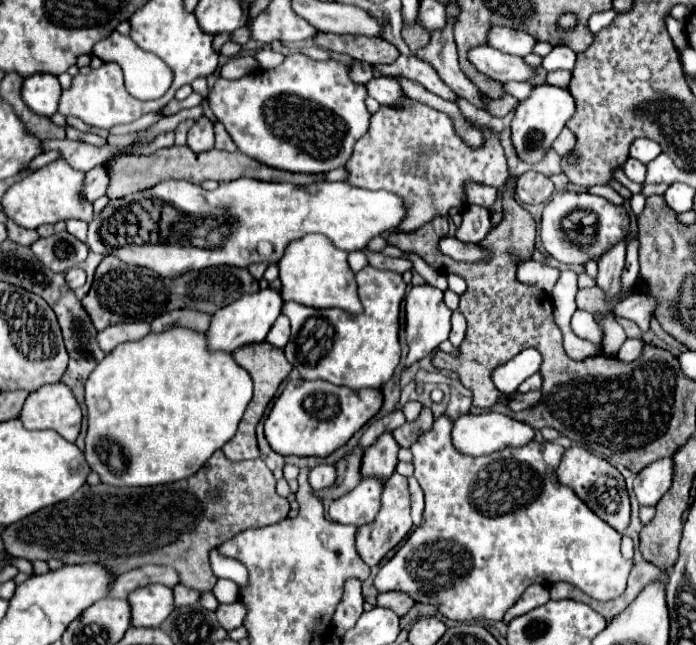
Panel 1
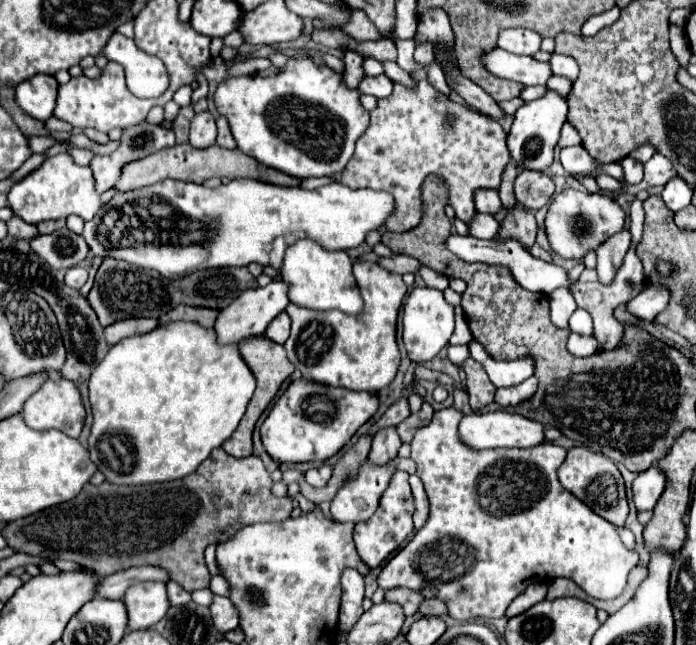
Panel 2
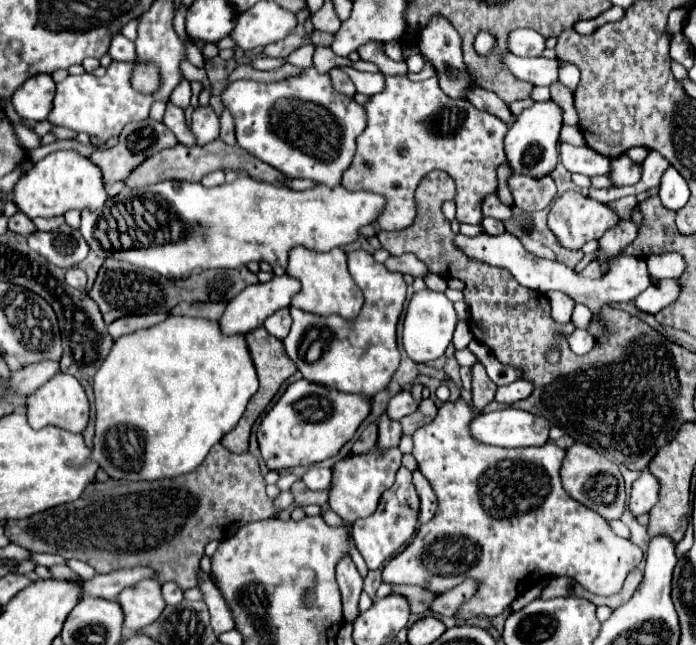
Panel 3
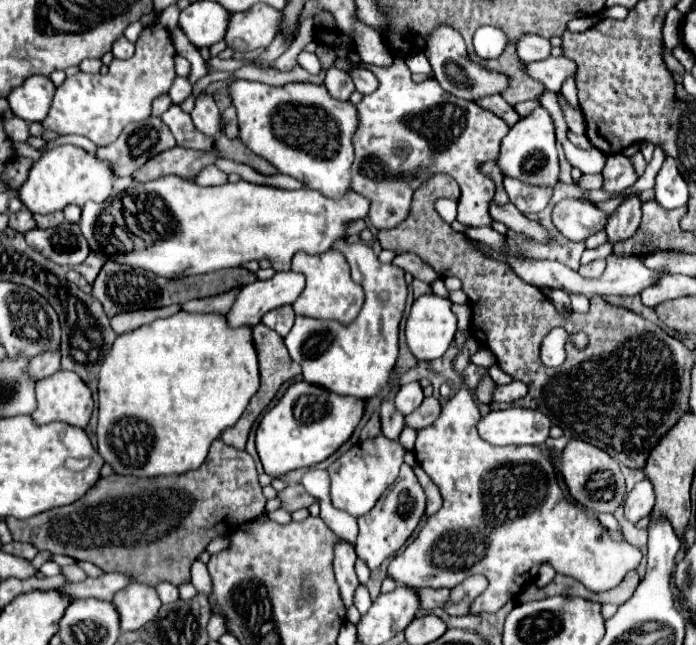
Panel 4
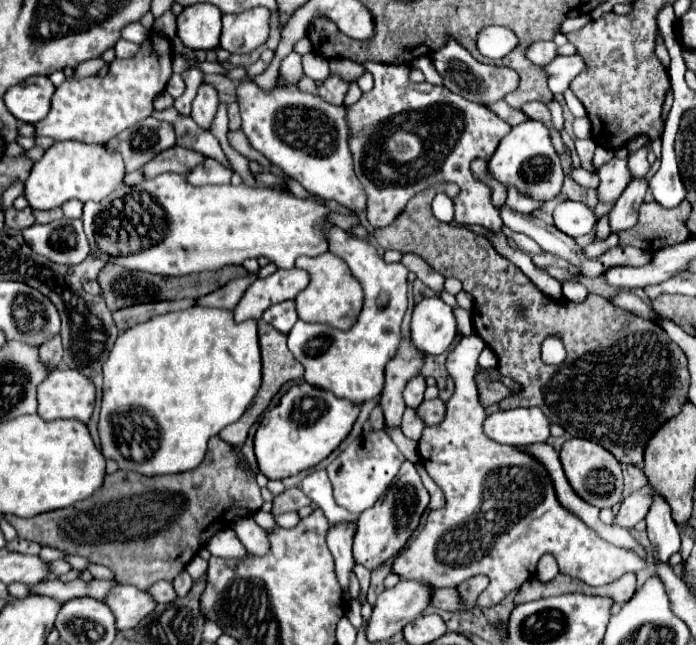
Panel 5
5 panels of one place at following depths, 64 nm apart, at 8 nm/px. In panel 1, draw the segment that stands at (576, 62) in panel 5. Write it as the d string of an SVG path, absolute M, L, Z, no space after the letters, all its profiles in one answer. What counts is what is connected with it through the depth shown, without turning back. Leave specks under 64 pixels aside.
M488 44L472 48L468 52L468 62L472 62L472 66L476 66L476 70L482 72L484 76L498 82L510 82L510 80L526 82L528 78L534 76L534 68L524 64L520 56L504 54Z

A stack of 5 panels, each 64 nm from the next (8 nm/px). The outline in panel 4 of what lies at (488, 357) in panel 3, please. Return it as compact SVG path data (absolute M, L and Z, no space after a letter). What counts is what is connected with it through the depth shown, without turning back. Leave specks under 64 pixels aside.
M492 364L492 366L488 368L488 374L490 374L490 378L492 378L496 384L510 384L510 382L512 382L512 376L508 376L506 372L502 372L498 364Z

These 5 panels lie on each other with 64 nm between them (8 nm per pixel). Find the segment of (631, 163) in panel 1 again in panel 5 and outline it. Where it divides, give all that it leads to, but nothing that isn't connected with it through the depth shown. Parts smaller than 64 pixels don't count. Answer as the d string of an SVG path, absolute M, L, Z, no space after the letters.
M616 156L608 164L604 164L604 168L598 168L598 176L600 176L598 198L602 202L618 200L620 194L624 192L624 188L632 180L632 174L628 170L628 162L626 160L620 160Z

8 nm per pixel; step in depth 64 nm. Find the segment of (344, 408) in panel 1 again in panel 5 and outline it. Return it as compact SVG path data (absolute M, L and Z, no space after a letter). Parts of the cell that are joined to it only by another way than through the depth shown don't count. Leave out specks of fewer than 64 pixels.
M306 382L294 384L274 406L268 410L254 436L254 452L258 458L260 472L268 480L282 480L294 476L300 470L312 468L322 462L340 446L340 442L350 434L360 406L350 400L340 400L328 390L314 388Z

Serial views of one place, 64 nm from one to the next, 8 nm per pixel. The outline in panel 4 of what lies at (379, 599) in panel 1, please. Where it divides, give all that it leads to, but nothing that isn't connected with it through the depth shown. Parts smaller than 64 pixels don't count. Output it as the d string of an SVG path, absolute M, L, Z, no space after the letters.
M420 588L416 590L418 594L418 602L420 602L420 610L434 610L440 608L446 600L448 600L448 590L430 590L430 588Z

